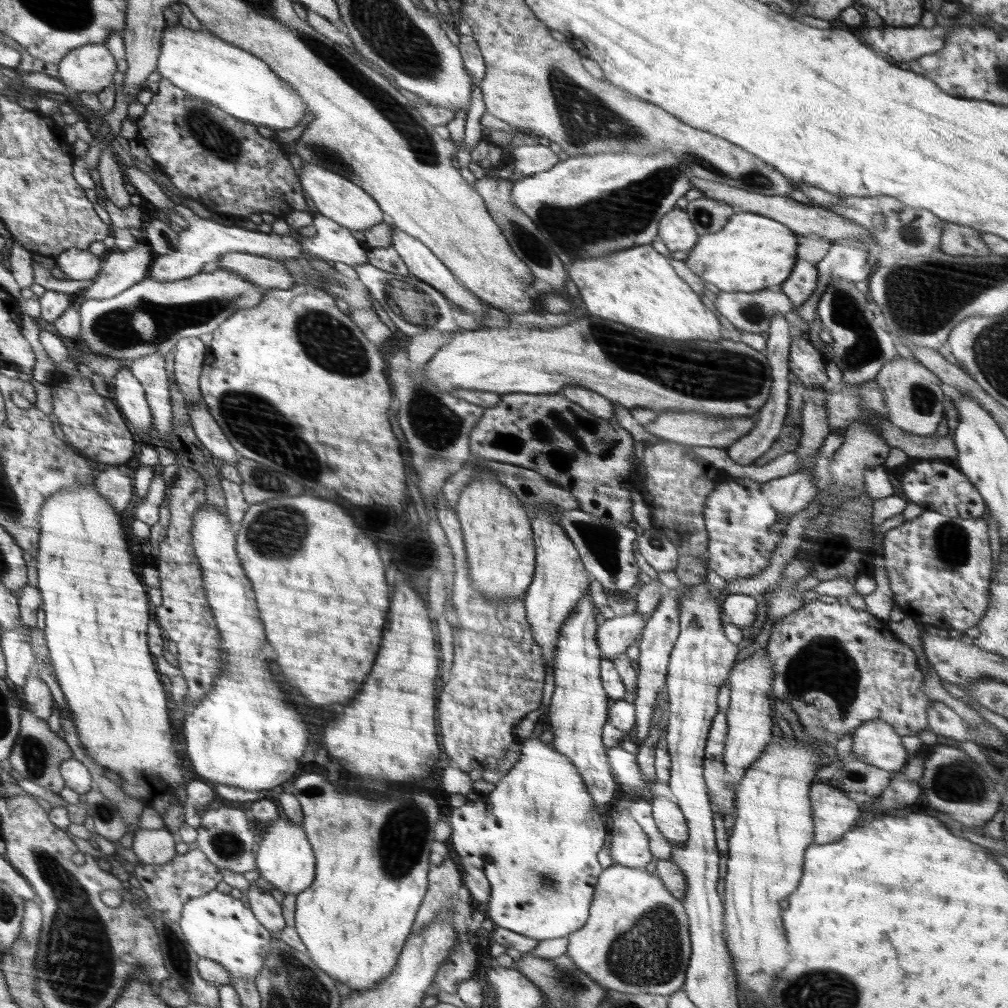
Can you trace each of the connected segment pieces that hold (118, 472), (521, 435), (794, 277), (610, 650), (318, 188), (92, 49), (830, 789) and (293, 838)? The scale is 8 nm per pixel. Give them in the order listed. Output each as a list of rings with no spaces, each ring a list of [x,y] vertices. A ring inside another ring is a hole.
[[[112,466],[98,473],[97,489],[112,503],[118,514],[122,514],[130,504],[135,503],[133,474],[127,466]]]
[[[561,392],[545,394],[506,394],[494,407],[485,408],[481,419],[469,436],[470,459],[497,461],[520,466],[556,482],[568,491],[578,503],[578,509],[595,516],[609,518],[615,522],[630,524],[632,488],[638,486],[630,478],[634,462],[632,435],[617,421],[604,420],[578,404],[572,403]]]
[[[797,260],[797,266],[779,289],[791,300],[794,308],[801,307],[814,292],[818,280],[815,266],[805,260]]]
[[[636,612],[603,620],[597,628],[597,643],[602,649],[602,656],[612,660],[640,640],[647,620]]]
[[[303,162],[302,188],[306,189],[308,196],[314,201],[319,214],[327,216],[352,232],[352,230],[367,230],[384,222],[384,212],[377,200],[370,196],[361,185],[354,184],[349,178],[337,172],[330,172],[320,164]]]
[[[87,44],[59,64],[59,78],[73,90],[101,93],[114,85],[119,70],[115,54],[104,44]]]
[[[816,780],[810,794],[814,794],[813,806],[814,842],[813,845],[828,844],[844,837],[854,829],[860,818],[860,810],[844,791],[836,790],[829,782]]]
[[[282,818],[268,823],[267,831],[258,845],[257,866],[260,877],[274,886],[274,891],[284,894],[301,894],[314,881],[314,854],[303,826]]]

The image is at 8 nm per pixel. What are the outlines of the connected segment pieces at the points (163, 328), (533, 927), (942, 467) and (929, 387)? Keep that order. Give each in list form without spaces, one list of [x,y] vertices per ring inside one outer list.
[[[228,269],[202,272],[176,282],[160,282],[150,275],[114,298],[82,303],[80,341],[96,355],[125,363],[154,354],[166,358],[170,352],[176,352],[183,340],[215,334],[239,310],[258,306],[263,294],[262,287]]]
[[[530,737],[522,741],[521,755],[517,763],[509,770],[509,773],[498,783],[491,793],[477,801],[467,801],[460,808],[451,808],[449,815],[449,825],[452,827],[452,846],[463,861],[470,863],[475,868],[482,870],[486,879],[490,882],[490,898],[487,904],[482,906],[486,917],[495,924],[496,927],[506,928],[512,932],[522,934],[528,938],[547,940],[562,936],[572,935],[574,931],[585,926],[589,918],[589,908],[593,904],[592,894],[596,894],[594,886],[597,886],[598,876],[601,876],[602,868],[596,860],[596,852],[604,846],[606,842],[606,828],[602,826],[598,809],[594,807],[593,797],[589,795],[588,786],[584,777],[577,771],[573,761],[564,756],[557,749],[551,748],[550,743],[544,743],[538,737]]]
[[[929,461],[914,464],[904,474],[901,484],[904,496],[910,502],[914,502],[926,510],[935,510],[946,516],[957,516],[963,519],[983,518],[987,514],[987,506],[977,488],[958,469],[948,464]]]
[[[898,356],[890,360],[874,379],[879,384],[878,390],[884,396],[884,402],[889,410],[888,420],[893,425],[917,435],[932,435],[936,432],[944,414],[942,380],[936,373],[921,363]]]

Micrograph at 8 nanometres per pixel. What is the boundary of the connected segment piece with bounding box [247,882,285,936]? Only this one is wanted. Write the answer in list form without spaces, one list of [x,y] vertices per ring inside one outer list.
[[[255,882],[250,884],[247,892],[250,908],[272,934],[280,936],[280,931],[285,927],[281,904],[276,902],[272,892],[260,889],[254,884]]]

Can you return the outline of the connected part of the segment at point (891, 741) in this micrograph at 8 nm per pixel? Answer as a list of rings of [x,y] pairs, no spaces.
[[[882,719],[869,720],[852,732],[854,745],[848,759],[854,758],[883,768],[892,774],[899,771],[909,756],[895,728]]]

